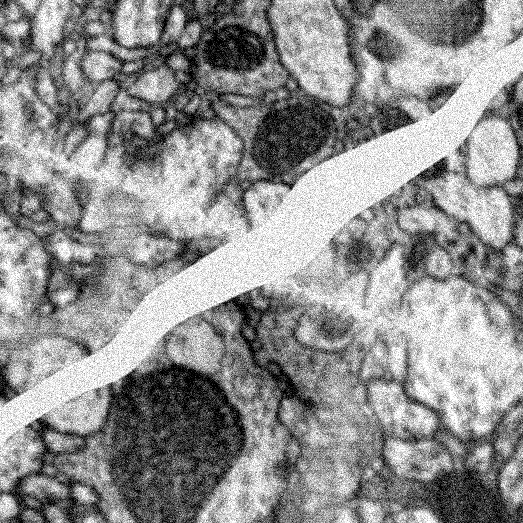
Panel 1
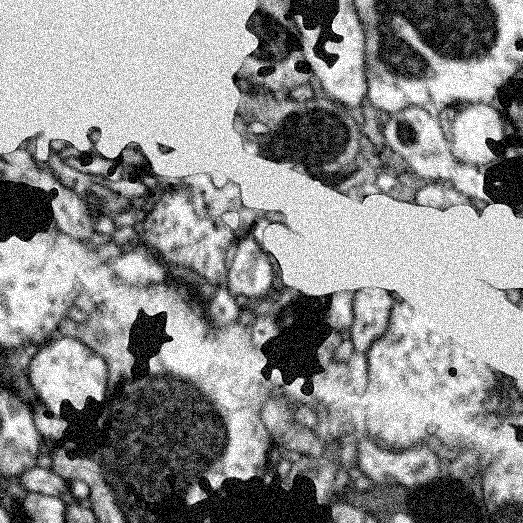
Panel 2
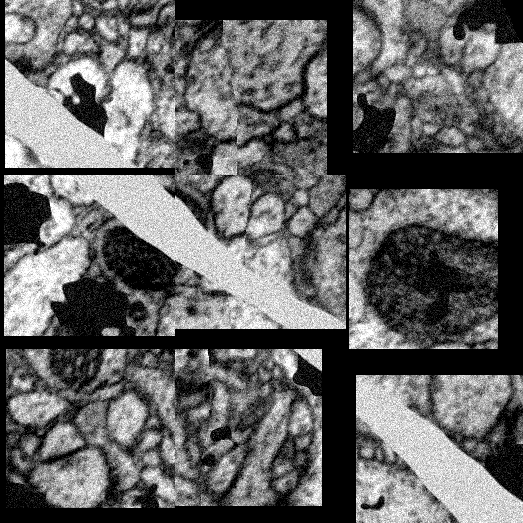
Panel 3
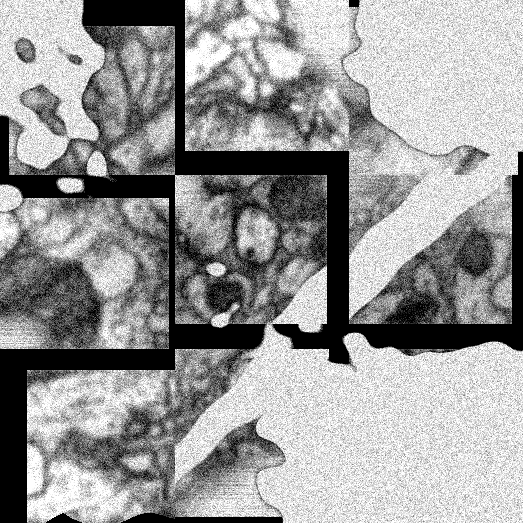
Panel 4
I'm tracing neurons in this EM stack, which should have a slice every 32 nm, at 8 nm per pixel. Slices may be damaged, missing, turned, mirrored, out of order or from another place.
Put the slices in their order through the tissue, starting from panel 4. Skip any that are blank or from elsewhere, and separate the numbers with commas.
4, 1, 2, 3

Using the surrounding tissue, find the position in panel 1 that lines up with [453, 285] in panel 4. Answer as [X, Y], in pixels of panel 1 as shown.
[436, 201]

